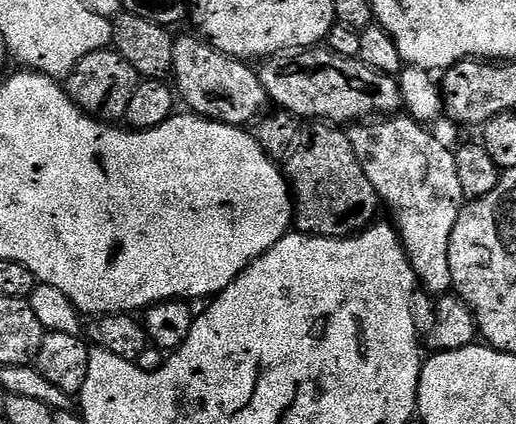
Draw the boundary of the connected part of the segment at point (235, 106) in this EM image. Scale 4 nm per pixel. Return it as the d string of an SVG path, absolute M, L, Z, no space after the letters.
M180 35L173 46L171 70L178 99L182 103L184 100L191 107L188 109L204 120L218 120L220 124L234 128L254 125L264 115L263 107L268 107L269 104L267 91L258 71L250 63L235 60L212 48L198 35L190 35Z

